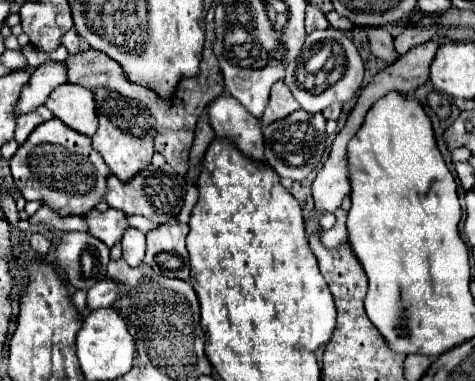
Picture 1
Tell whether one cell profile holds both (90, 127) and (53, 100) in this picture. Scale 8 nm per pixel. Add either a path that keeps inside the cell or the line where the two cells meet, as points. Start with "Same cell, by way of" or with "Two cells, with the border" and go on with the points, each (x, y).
Same cell, by way of (77, 103)

